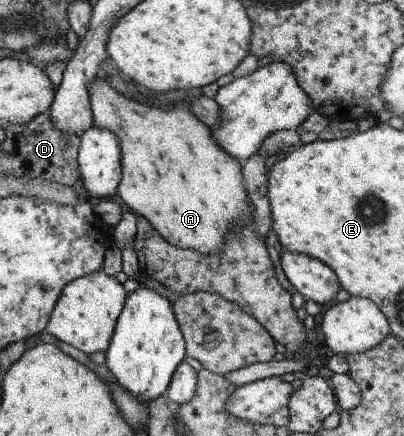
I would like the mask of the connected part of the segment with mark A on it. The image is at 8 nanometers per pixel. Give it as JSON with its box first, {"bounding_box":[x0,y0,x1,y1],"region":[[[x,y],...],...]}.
{"bounding_box":[88,75,256,255],"region":[[[99,75],[88,87],[93,125],[112,131],[120,143],[122,175],[116,199],[124,208],[144,217],[168,244],[205,255],[220,253],[224,249],[224,237],[232,227],[244,227],[248,221],[253,221],[256,209],[248,197],[248,189],[243,187],[243,164],[222,151],[210,129],[194,117],[190,97],[176,101],[170,109],[160,109],[146,106],[146,101],[126,97]]]}

